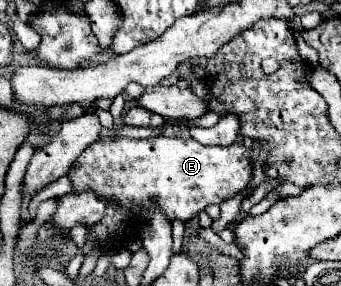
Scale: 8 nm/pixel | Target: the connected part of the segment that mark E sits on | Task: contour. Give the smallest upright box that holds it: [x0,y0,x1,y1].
[69,137,253,255]

